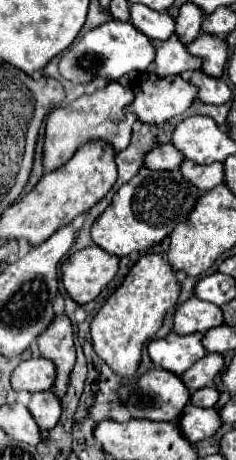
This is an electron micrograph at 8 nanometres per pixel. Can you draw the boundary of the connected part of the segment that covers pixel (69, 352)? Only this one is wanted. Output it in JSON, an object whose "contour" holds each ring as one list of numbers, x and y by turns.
{"contour":[[57,314,53,322,37,336,37,346,41,356,49,358,57,366,55,394,63,396,69,382,69,372,75,364,75,346,73,346,73,328,67,314]]}

